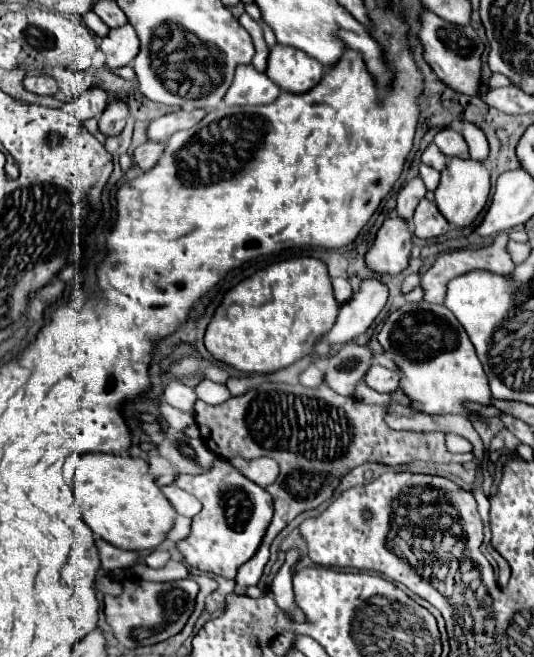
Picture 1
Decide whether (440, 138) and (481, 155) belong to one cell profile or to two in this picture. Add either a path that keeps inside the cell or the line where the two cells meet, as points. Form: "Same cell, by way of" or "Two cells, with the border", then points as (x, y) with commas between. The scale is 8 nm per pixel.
Two cells, with the border (460, 130), (463, 134), (463, 137), (465, 138), (465, 141), (467, 142), (470, 158)

